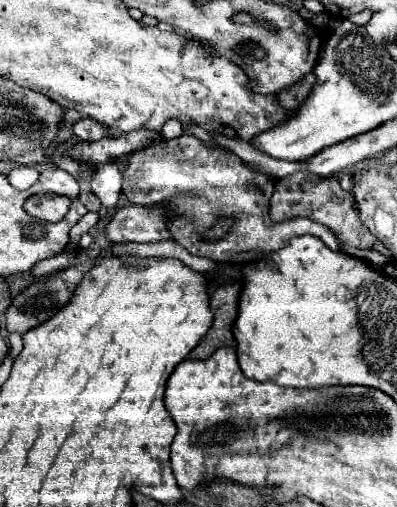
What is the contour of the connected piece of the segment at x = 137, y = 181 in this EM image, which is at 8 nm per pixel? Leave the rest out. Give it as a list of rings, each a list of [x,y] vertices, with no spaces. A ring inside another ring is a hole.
[[[184,133],[178,139],[170,139],[170,141],[162,139],[162,141],[146,147],[146,149],[134,151],[132,155],[128,155],[128,161],[130,161],[130,165],[124,173],[122,193],[136,205],[156,205],[156,203],[162,203],[162,201],[172,201],[174,207],[176,207],[176,219],[170,225],[172,237],[176,239],[176,243],[180,243],[192,255],[206,257],[206,259],[212,259],[212,261],[234,263],[234,253],[238,255],[238,253],[254,251],[256,255],[264,255],[268,251],[276,251],[276,249],[284,247],[292,237],[300,237],[300,235],[314,235],[314,237],[322,239],[332,251],[340,251],[340,239],[336,239],[336,235],[332,235],[332,231],[328,231],[328,227],[324,227],[322,223],[312,223],[310,219],[292,219],[292,221],[274,223],[268,215],[268,199],[272,195],[274,179],[270,175],[260,173],[258,169],[244,165],[242,159],[238,155],[234,155],[232,151],[226,151],[222,147],[208,147],[198,137]],[[220,215],[234,217],[236,227],[222,241],[214,241],[214,243],[202,241],[204,231]]]

